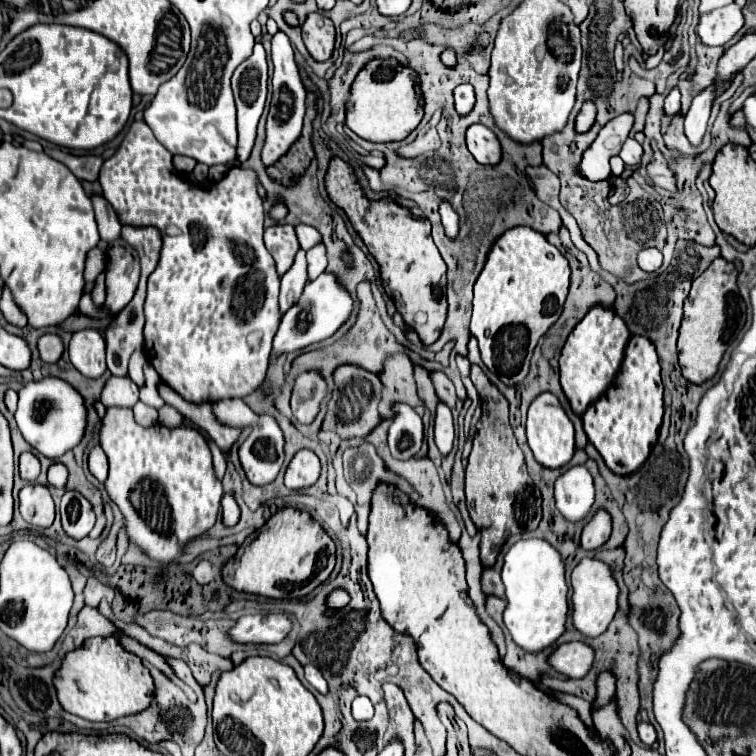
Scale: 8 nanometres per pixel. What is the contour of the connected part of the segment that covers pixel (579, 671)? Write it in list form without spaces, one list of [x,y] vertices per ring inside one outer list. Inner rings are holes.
[[[570,642],[570,644],[560,644],[550,656],[548,664],[562,676],[566,678],[582,678],[594,660],[594,652],[590,646],[582,642]]]

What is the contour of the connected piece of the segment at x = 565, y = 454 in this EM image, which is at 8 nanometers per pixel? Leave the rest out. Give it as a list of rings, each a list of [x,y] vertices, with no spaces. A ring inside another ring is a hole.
[[[544,392],[530,404],[526,434],[528,434],[528,446],[542,466],[560,468],[572,460],[572,456],[574,456],[574,426],[554,394]]]

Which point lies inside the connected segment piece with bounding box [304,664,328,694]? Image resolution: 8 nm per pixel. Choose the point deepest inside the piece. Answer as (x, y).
(312, 674)

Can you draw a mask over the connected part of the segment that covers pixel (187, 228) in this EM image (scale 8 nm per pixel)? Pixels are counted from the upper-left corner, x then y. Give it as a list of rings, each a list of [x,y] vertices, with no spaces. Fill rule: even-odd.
[[[138,120],[130,126],[128,134],[124,136],[122,144],[118,146],[118,150],[114,152],[112,158],[104,160],[100,174],[98,174],[98,182],[102,186],[102,194],[104,198],[114,206],[114,210],[118,212],[118,218],[122,224],[134,224],[134,226],[156,226],[162,232],[162,252],[160,252],[160,262],[156,266],[156,270],[150,274],[148,278],[148,296],[146,296],[146,304],[144,304],[144,316],[146,316],[146,326],[144,326],[144,352],[148,362],[156,368],[156,372],[160,374],[162,382],[168,384],[172,390],[176,390],[186,402],[194,402],[194,404],[202,404],[202,402],[218,402],[218,400],[228,400],[228,398],[246,398],[250,394],[254,394],[258,390],[258,384],[262,384],[262,380],[266,378],[266,370],[268,370],[268,358],[270,358],[270,350],[272,350],[272,338],[278,330],[280,324],[280,312],[278,312],[278,290],[280,290],[280,276],[276,274],[274,268],[274,260],[270,256],[270,252],[264,246],[262,240],[262,224],[264,224],[264,208],[262,208],[262,200],[256,192],[256,174],[248,168],[240,168],[234,166],[230,168],[222,180],[212,182],[210,186],[190,186],[184,182],[184,178],[174,170],[172,166],[172,154],[154,138],[152,130],[148,128],[146,122]]]

